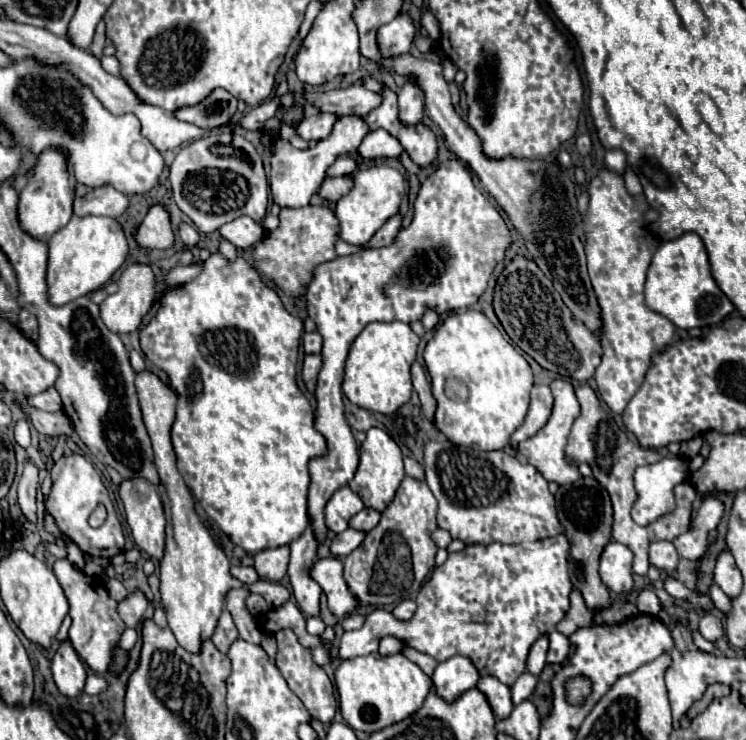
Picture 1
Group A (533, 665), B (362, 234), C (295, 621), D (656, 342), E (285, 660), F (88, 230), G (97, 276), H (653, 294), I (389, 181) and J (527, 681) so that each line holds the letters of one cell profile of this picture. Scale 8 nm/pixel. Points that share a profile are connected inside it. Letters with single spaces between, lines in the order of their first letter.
A
B I
C
D
E
F G
H
J

